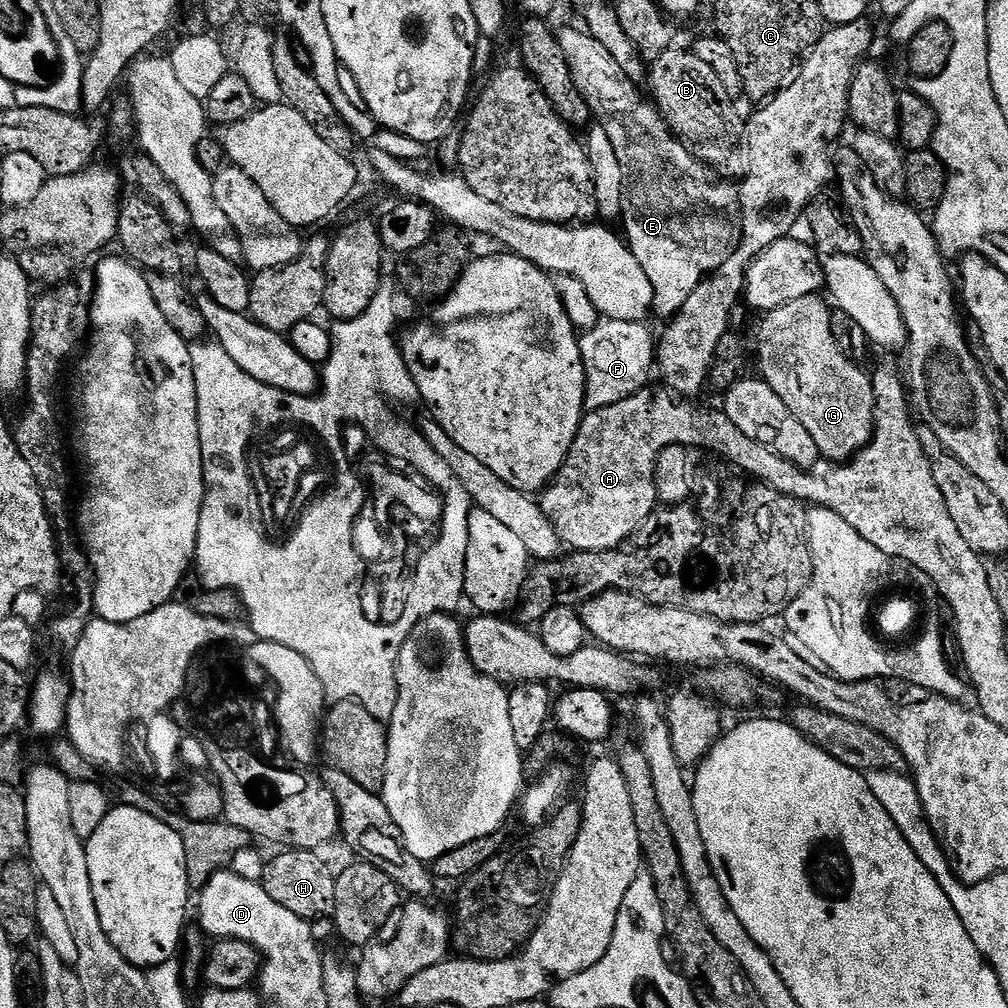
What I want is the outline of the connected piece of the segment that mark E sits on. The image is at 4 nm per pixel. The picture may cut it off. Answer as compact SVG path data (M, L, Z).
M577 28L559 29L562 54L566 54L566 62L570 66L574 86L578 86L578 94L582 94L586 106L590 106L595 123L606 130L611 145L618 153L618 163L622 166L624 179L622 236L653 286L651 315L661 316L661 321L667 322L678 310L682 310L686 298L694 294L704 277L717 272L722 262L726 262L726 258L730 258L730 254L738 250L744 238L740 188L733 181L719 176L707 164L703 164L672 133L664 117L656 111L655 103L649 102L646 96L644 101L643 94L636 89L639 88L637 81L630 79L626 70L618 66L614 54L610 54L610 50L606 50L606 46L602 46L602 42L598 42L587 30Z

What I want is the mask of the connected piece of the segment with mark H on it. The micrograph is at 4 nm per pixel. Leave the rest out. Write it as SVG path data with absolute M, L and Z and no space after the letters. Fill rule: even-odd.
M280 850L277 856L267 861L264 866L263 886L266 894L286 906L286 910L298 914L298 918L309 922L328 920L336 909L337 873L320 857L316 850Z

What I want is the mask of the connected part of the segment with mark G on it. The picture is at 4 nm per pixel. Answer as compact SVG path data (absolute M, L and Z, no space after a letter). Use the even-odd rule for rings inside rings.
M823 295L806 298L794 298L778 310L763 313L760 329L756 332L756 356L760 359L760 372L765 384L768 384L786 402L790 414L806 426L810 438L818 446L821 457L832 462L847 462L856 453L861 452L872 440L876 423L874 422L874 390L872 377L863 372L861 365L848 360L846 354L838 348L831 333L831 314L833 309Z

